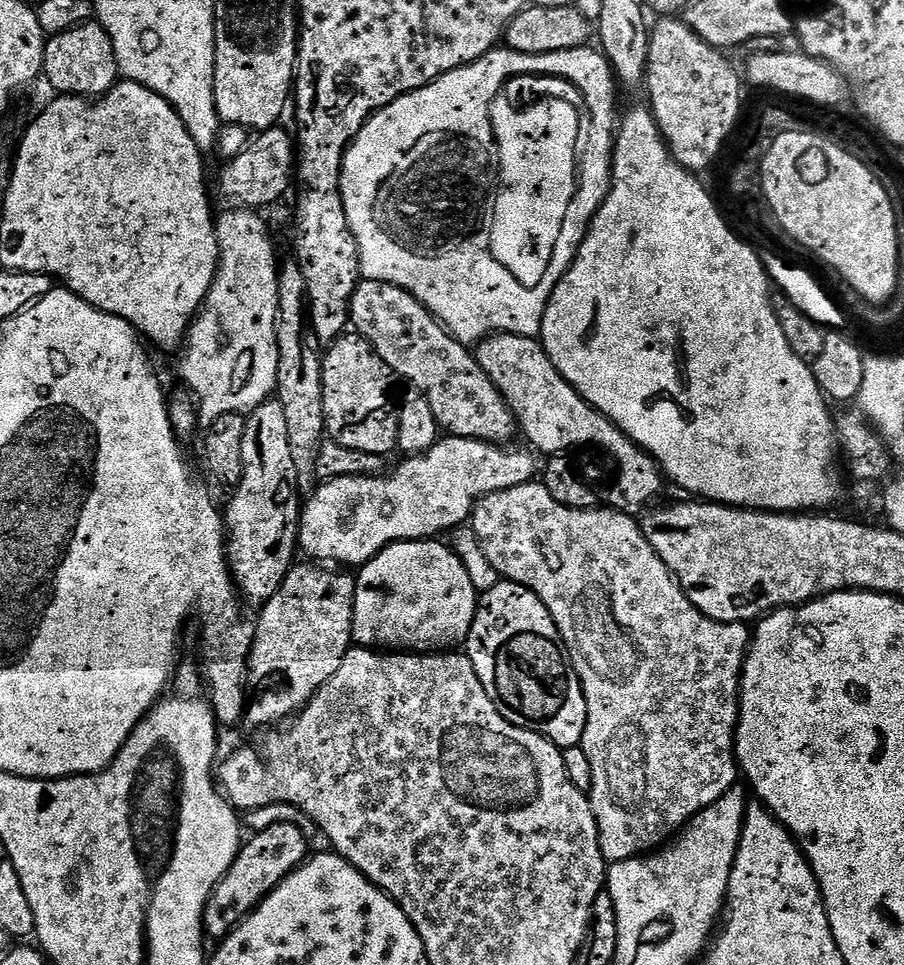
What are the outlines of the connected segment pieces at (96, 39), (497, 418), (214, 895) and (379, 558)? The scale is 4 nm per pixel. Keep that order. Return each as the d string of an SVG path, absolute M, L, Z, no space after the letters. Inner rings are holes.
M85 19L64 33L49 35L44 55L43 79L62 96L99 98L106 95L121 79L118 58L114 58L114 42L95 19Z
M361 279L352 296L352 315L350 324L372 344L373 350L386 362L388 369L397 377L400 376L411 387L424 394L426 402L430 402L430 410L434 410L434 418L445 433L464 436L468 440L487 440L489 444L507 445L508 440L518 429L518 419L508 407L504 395L490 382L490 378L476 361L469 345L460 343L435 316L416 297L413 292L402 290L393 284L377 280Z
M272 824L243 841L230 870L210 894L204 911L204 931L219 942L245 920L290 873L309 859L308 840L296 824Z
M436 538L426 540L401 540L399 544L391 544L384 548L374 559L359 569L356 576L356 597L354 598L354 610L352 611L352 639L359 647L373 650L411 650L417 654L426 652L442 652L455 649L467 641L470 634L470 626L476 617L478 607L478 593L476 587L470 582L470 574L466 574L466 566L462 566L460 557L447 543L439 544Z

